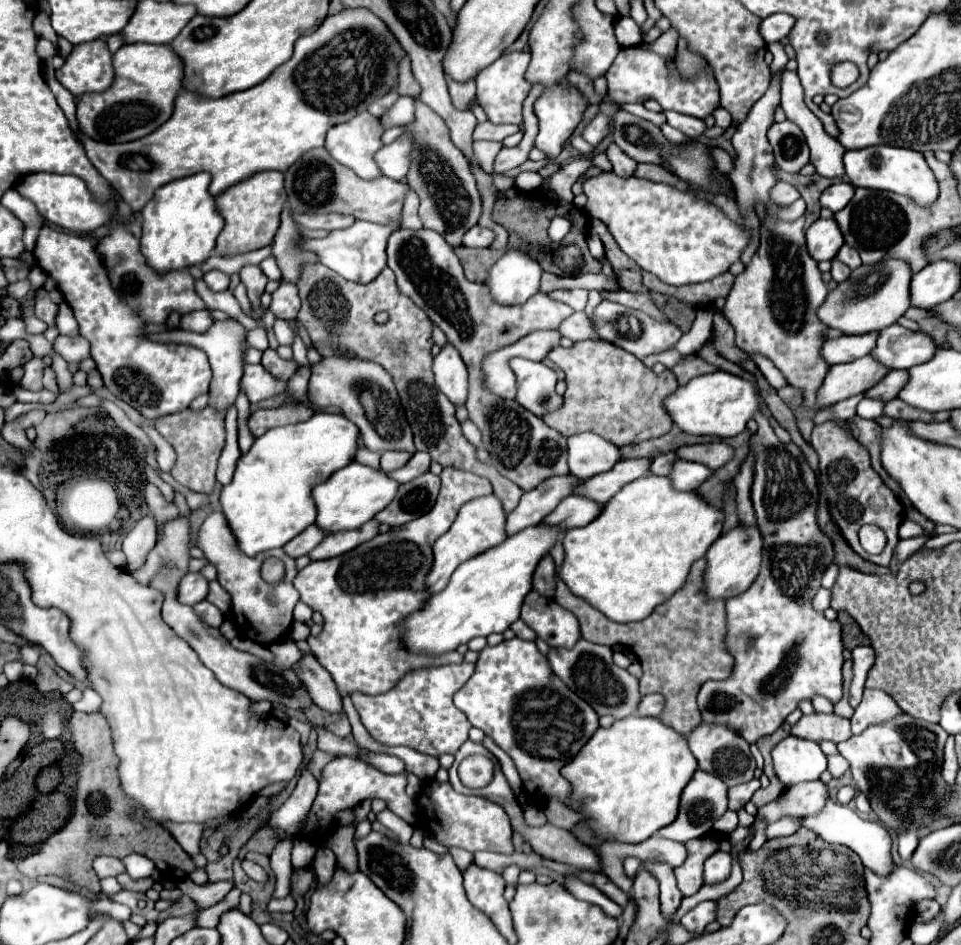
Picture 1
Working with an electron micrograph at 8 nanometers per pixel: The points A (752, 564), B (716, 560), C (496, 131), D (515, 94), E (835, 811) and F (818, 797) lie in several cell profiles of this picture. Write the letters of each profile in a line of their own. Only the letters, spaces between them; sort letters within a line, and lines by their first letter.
A B
C
D
E
F

